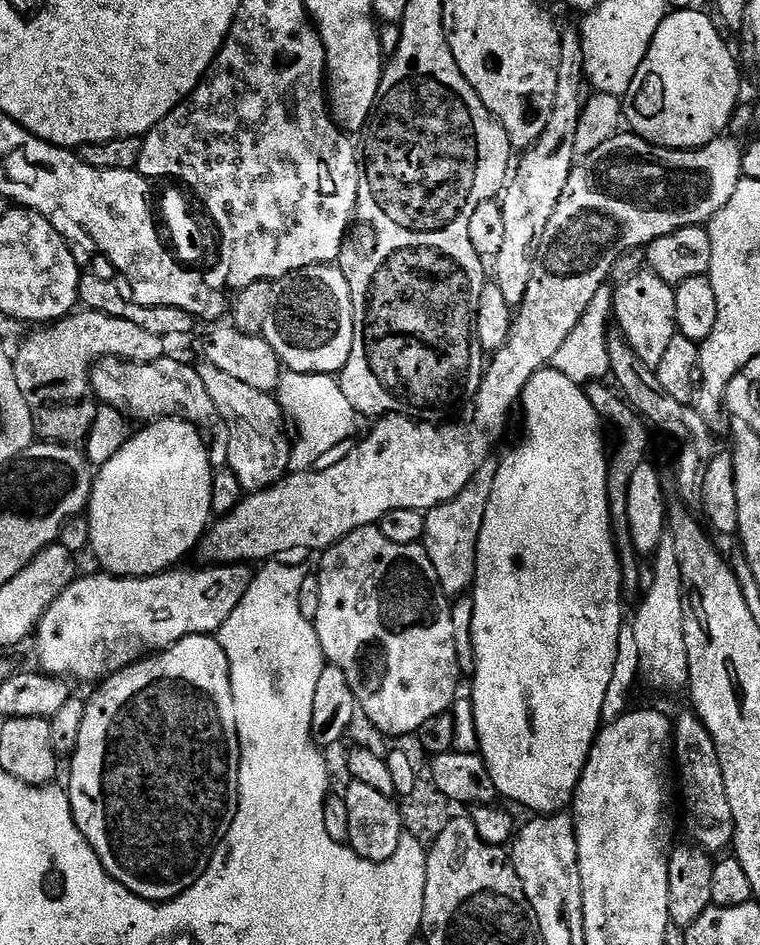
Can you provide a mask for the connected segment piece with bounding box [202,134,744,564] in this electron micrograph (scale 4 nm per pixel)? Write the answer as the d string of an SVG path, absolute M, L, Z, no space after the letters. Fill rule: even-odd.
M635 134L627 135L610 138L573 167L566 190L546 228L542 251L532 272L526 298L515 311L508 340L491 357L484 381L476 391L476 409L472 416L466 417L464 424L457 428L451 428L448 424L432 428L436 426L417 423L410 416L377 419L373 423L376 425L372 433L364 441L361 439L354 452L336 466L322 472L313 470L289 474L266 492L245 495L240 505L211 525L202 544L205 554L212 559L209 561L220 564L252 560L268 562L279 557L276 556L279 552L292 552L295 548L327 550L354 530L375 525L390 510L409 508L427 513L429 508L450 502L466 490L480 467L493 459L492 451L499 446L508 428L508 415L512 407L521 403L524 387L536 372L551 365L567 336L578 326L591 299L602 285L609 283L614 262L618 262L618 258L627 252L647 249L658 238L674 234L674 230L707 225L714 214L718 214L718 210L734 198L734 190L738 190L744 176L744 148L729 138L714 139L704 148L677 150L651 144Z

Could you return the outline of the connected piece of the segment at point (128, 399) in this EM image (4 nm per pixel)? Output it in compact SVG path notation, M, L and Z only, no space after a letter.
M105 358L93 364L90 377L91 395L96 395L101 405L116 408L133 421L155 422L175 418L199 428L207 437L208 457L213 469L224 470L228 466L230 436L224 436L224 428L216 424L216 416L212 416L214 404L208 404L210 394L204 396L205 390L206 382L202 382L191 363L179 364L171 358L155 360L152 364L130 364L127 360Z

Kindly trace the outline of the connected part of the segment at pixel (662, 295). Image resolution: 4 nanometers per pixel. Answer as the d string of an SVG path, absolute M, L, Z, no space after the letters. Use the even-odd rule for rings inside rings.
M651 270L638 273L634 278L630 278L630 282L619 285L615 289L612 308L615 323L620 323L617 324L619 331L623 332L624 337L630 342L634 354L638 354L642 362L646 362L655 369L665 357L670 340L677 334L675 297L675 287L662 282L662 278L658 278L658 274L654 274Z

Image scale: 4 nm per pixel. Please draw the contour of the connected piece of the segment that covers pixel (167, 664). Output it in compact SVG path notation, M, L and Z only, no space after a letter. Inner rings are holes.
M215 635L187 636L170 645L163 652L145 656L107 677L99 685L100 688L92 697L86 700L86 718L82 718L82 735L78 738L76 751L70 757L72 773L68 776L66 791L70 810L78 830L90 842L94 854L102 862L102 866L126 890L138 894L143 900L163 902L180 896L210 866L212 855L216 848L226 838L230 826L234 822L234 814L238 810L236 791L238 790L238 770L240 769L240 739L236 729L236 715L234 714L234 694L230 686L230 666L226 658L226 650L222 650L219 639Z

